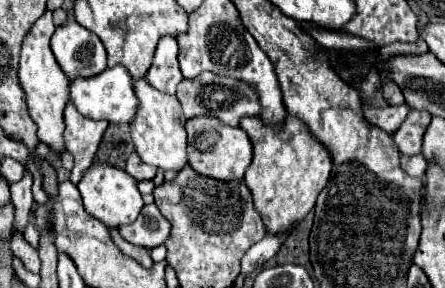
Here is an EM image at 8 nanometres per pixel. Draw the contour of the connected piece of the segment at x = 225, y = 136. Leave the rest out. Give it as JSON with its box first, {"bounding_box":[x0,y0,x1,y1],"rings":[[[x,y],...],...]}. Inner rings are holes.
{"bounding_box":[187,117,251,181],"rings":[[[193,117],[187,121],[187,135],[189,135],[189,145],[187,145],[187,165],[213,179],[223,179],[223,181],[233,181],[233,179],[243,179],[247,167],[251,165],[251,141],[247,133],[239,127],[229,127],[221,123],[219,119],[211,117]]]}

